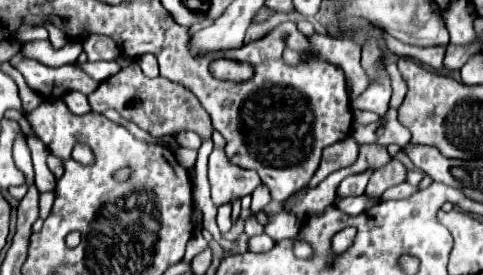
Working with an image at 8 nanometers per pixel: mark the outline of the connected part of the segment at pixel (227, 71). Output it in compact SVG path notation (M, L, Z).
M216 60L212 62L212 74L220 80L232 80L232 82L242 82L252 76L252 68L248 64L232 62L232 60Z

